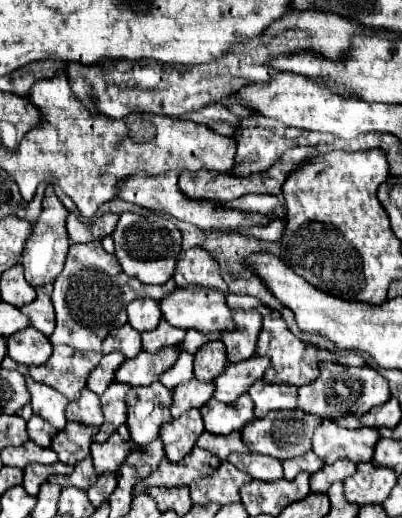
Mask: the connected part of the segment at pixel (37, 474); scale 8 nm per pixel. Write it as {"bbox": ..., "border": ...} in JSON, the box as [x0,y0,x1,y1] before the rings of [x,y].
{"bbox":[22,463,72,495],"border":[[[32,463],[24,469],[24,481],[22,481],[22,487],[28,495],[38,495],[38,489],[40,485],[54,473],[72,473],[72,467],[70,465],[64,465],[64,463],[54,463],[54,465],[40,465],[40,463]]]}

